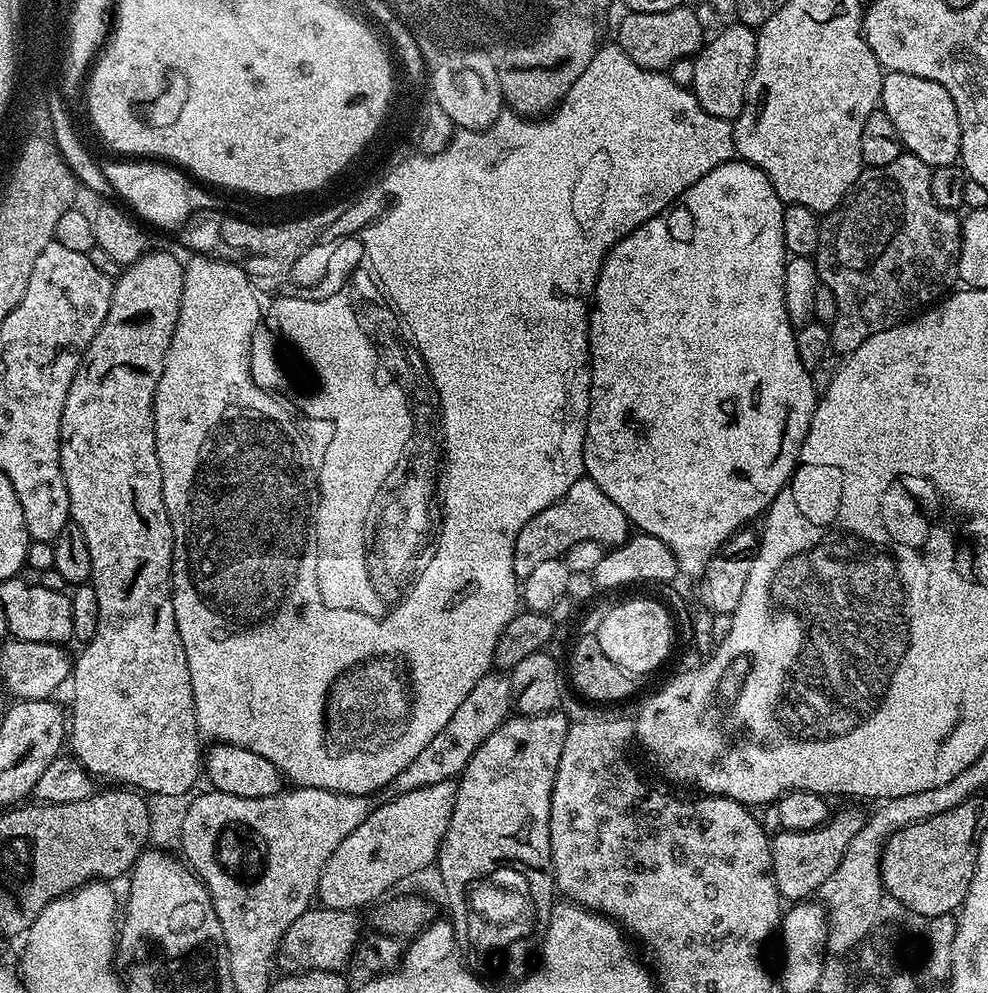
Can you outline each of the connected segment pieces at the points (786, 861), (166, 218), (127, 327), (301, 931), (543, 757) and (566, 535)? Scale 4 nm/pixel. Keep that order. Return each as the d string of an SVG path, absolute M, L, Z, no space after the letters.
M844 808L841 812L833 811L830 819L818 828L805 832L776 832L771 837L772 873L781 897L788 902L803 902L815 897L826 878L830 878L830 874L838 870L838 862L842 862L846 846L850 846L851 839L862 829L865 817L865 810Z
M112 158L116 160L108 161L103 159L101 161L101 166L103 170L104 176L107 178L107 182L109 184L109 187L113 190L113 193L115 192L121 197L118 197L125 205L139 218L144 218L146 221L160 227L160 228L173 228L173 230L179 229L180 226L182 226L189 217L191 217L192 214L194 214L198 210L204 210L204 209L215 209L217 207L215 198L209 193L211 192L209 189L206 189L205 187L202 187L199 183L193 182L181 169L178 169L177 167L174 167L173 165L164 163L164 162L155 162L152 160L125 160L126 162L122 162L120 158Z
M149 250L145 252L142 258L138 258L133 264L127 265L121 271L120 275L115 277L112 285L112 297L110 298L110 310L106 314L106 318L102 322L102 326L98 330L98 334L94 334L94 342L90 342L90 346L86 350L84 360L80 363L80 368L74 374L74 382L70 382L70 390L66 394L66 406L64 407L64 413L62 414L62 422L60 423L60 469L64 475L64 481L66 482L66 490L68 491L68 497L70 498L70 520L71 523L82 526L82 534L86 534L86 543L90 546L90 566L92 567L91 585L94 590L94 594L98 594L98 630L94 630L94 638L84 647L81 647L78 655L75 657L72 665L72 674L70 677L70 687L72 686L72 712L70 708L70 749L71 755L76 761L83 766L91 774L93 778L99 778L104 780L117 780L117 785L131 786L133 789L139 790L141 793L149 794L153 792L156 796L184 796L192 787L196 784L196 779L201 779L202 776L202 748L200 752L200 743L202 743L202 737L196 727L196 715L194 714L194 690L190 686L190 666L186 662L186 650L182 646L182 638L180 637L180 631L176 625L176 619L174 618L174 606L172 605L172 523L168 517L168 511L164 505L164 499L162 498L162 470L160 469L160 463L158 462L158 454L156 453L156 419L154 418L154 398L156 397L156 391L158 390L158 378L162 378L162 370L164 369L164 363L166 362L166 354L170 350L172 345L172 339L174 338L174 330L176 329L176 323L180 317L180 303L182 302L182 290L184 289L184 264L182 260L179 260L172 252L155 252L155 250Z
M323 906L308 908L298 918L294 918L294 922L290 922L290 930L286 930L286 934L280 940L275 959L279 971L291 974L314 970L334 972L343 969L343 964L354 956L362 940L360 920L356 916L359 915L355 911L347 912Z
M563 711L547 712L541 716L513 715L505 720L482 746L470 758L458 777L454 788L452 817L448 820L448 828L443 829L444 841L440 844L438 869L443 891L458 892L454 888L462 888L468 880L476 876L484 876L486 860L492 858L492 852L504 852L504 858L522 858L522 852L544 852L538 848L550 848L550 806L552 805L552 787L556 781L558 762L562 758L562 746L566 742L566 734L570 720L563 716Z
M581 478L566 490L566 494L546 510L542 510L518 534L514 542L514 574L518 578L533 572L538 562L563 557L578 542L593 540L605 546L619 546L629 539L628 516L594 481Z

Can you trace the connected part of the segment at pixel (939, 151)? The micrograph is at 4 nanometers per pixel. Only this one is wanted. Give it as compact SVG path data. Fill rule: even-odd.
M888 72L882 82L879 107L888 115L890 122L894 122L901 145L911 155L922 158L924 164L935 169L947 164L955 165L959 161L962 130L958 110L954 106L954 98L950 98L938 82L905 72Z

